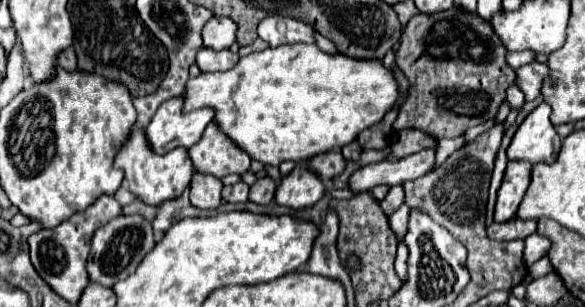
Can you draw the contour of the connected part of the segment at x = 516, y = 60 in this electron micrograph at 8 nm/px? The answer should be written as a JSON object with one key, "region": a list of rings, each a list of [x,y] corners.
{"region":[[[524,50],[524,52],[508,52],[508,54],[506,54],[506,64],[508,64],[510,68],[518,70],[520,66],[528,64],[530,60],[534,60],[534,56],[536,56],[536,54],[530,54],[530,50]]]}

